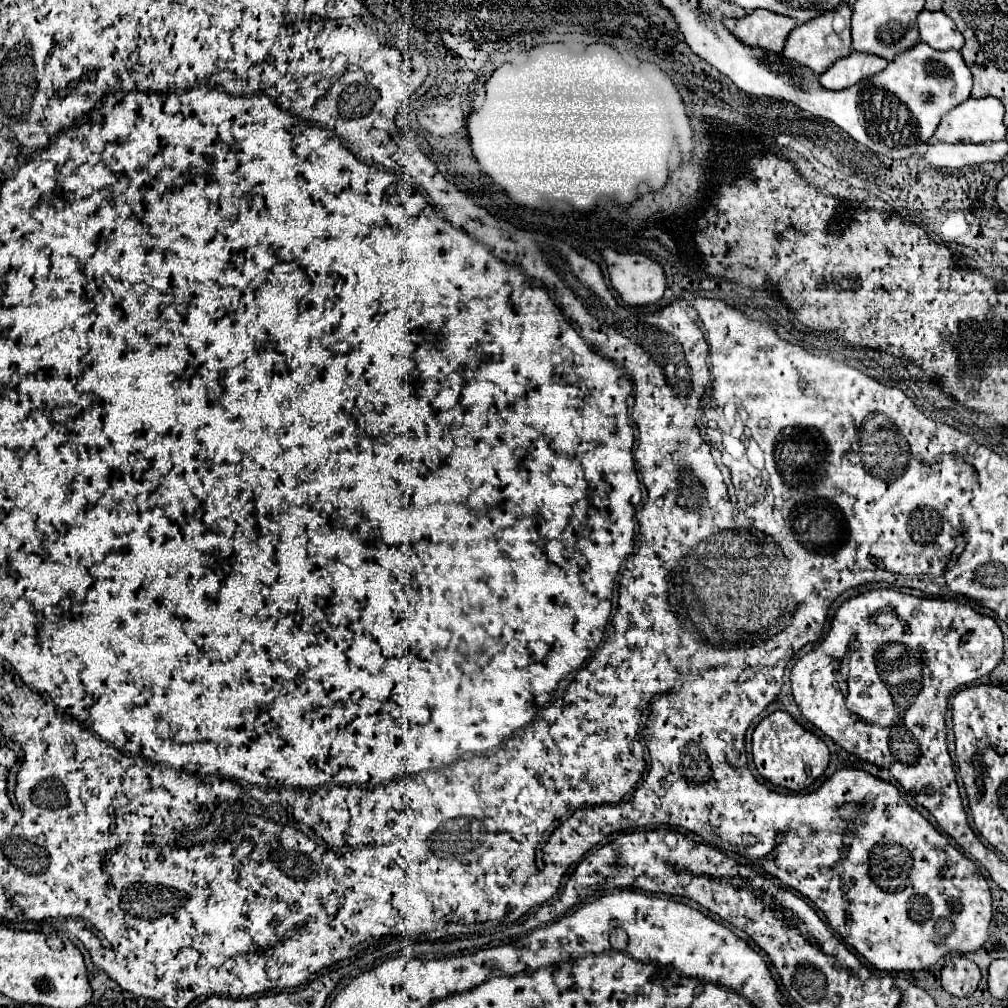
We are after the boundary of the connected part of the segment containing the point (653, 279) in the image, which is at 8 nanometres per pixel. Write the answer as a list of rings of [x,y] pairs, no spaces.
[[[604,248],[602,256],[608,264],[612,288],[630,306],[654,304],[664,296],[666,276],[658,262],[644,254],[620,254]]]

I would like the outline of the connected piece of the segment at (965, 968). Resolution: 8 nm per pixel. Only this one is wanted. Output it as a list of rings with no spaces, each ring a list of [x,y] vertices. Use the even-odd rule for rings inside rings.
[[[964,956],[948,958],[942,966],[940,976],[942,976],[944,990],[958,998],[968,998],[978,988],[980,982],[978,966]]]

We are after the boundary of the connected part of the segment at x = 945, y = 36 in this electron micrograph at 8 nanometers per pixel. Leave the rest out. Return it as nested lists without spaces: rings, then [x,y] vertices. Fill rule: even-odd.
[[[922,10],[918,16],[918,28],[920,40],[930,44],[934,50],[960,50],[964,44],[964,36],[942,10]]]

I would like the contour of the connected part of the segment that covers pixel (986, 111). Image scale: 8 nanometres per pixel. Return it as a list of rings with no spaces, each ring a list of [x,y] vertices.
[[[986,96],[986,98],[968,98],[962,104],[958,104],[956,108],[952,108],[938,124],[934,136],[928,140],[930,144],[936,142],[948,142],[948,144],[956,144],[956,142],[994,142],[994,140],[1002,140],[1006,136],[1006,126],[1002,122],[1004,116],[1004,106],[998,98]]]

